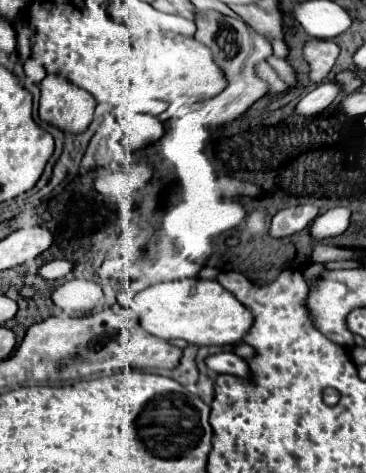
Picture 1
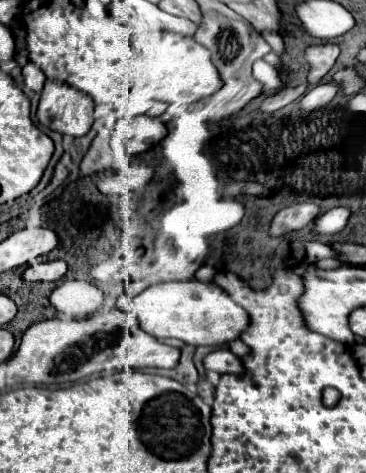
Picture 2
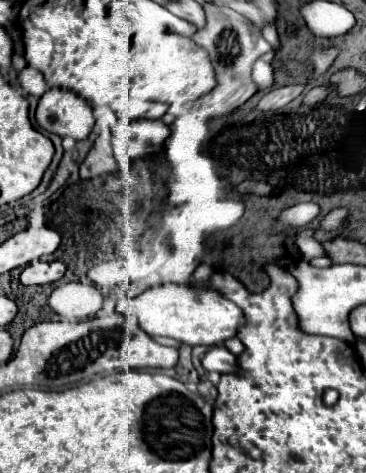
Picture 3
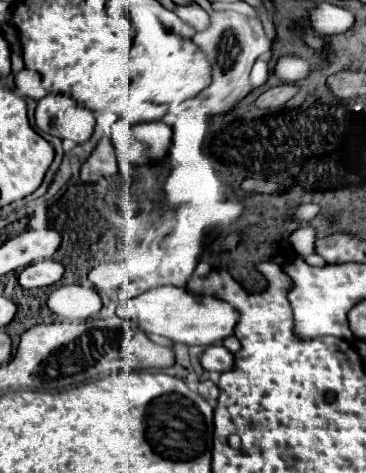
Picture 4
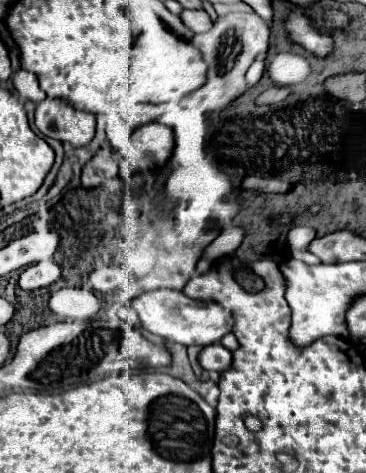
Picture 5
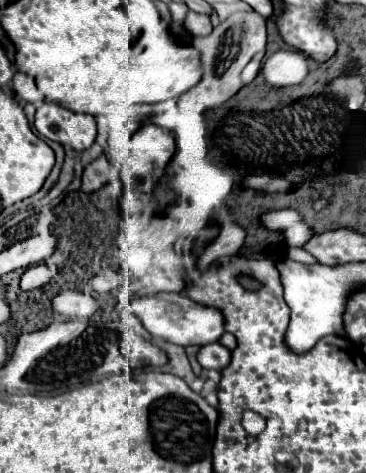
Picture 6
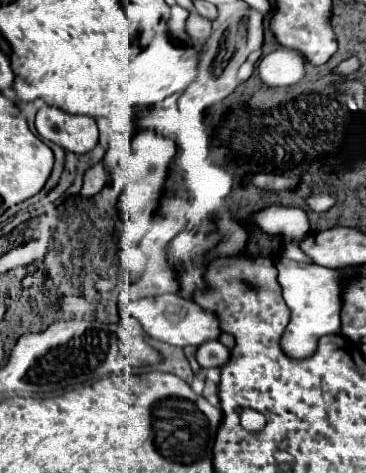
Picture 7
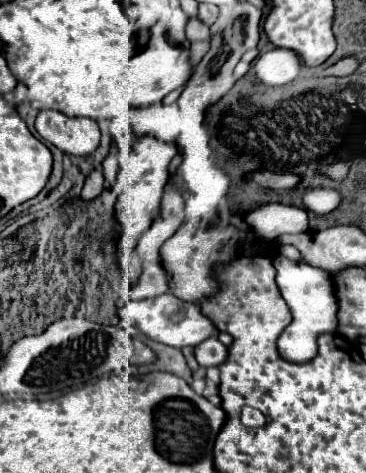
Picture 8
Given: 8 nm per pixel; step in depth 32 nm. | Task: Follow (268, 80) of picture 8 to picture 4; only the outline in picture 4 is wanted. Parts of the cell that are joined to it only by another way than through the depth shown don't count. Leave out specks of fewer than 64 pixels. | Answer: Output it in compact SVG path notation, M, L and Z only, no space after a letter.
M282 56L276 62L272 72L276 76L280 76L282 80L286 80L288 84L294 84L294 82L298 82L310 74L310 64L302 58L296 58L296 56Z

